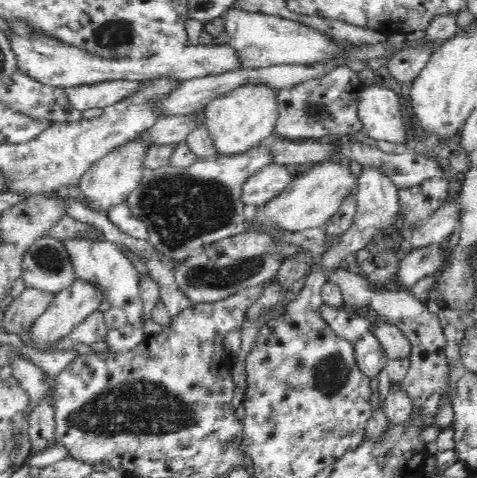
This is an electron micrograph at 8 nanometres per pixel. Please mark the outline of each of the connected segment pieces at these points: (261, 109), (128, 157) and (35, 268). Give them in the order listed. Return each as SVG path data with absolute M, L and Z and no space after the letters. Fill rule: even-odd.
M240 86L206 105L207 133L219 156L242 154L270 137L278 120L276 92L267 86Z
M138 134L133 140L117 146L93 162L79 178L79 183L76 185L80 191L82 190L82 196L86 198L87 208L107 215L112 206L124 204L128 195L139 185L141 172L144 169L141 165L141 158L147 148L147 144L141 142Z
M44 236L27 248L20 277L26 287L37 288L52 295L70 288L77 280L66 245Z

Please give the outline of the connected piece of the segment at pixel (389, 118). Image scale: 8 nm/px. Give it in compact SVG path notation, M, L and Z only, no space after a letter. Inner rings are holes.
M370 85L356 95L362 134L375 140L406 142L407 131L398 103L398 94L386 86Z

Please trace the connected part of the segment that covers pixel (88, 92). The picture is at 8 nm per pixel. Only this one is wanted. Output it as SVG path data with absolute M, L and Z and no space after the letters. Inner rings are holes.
M106 79L95 83L78 83L76 86L63 86L61 89L68 102L78 111L90 108L106 109L137 91L139 81L128 79Z

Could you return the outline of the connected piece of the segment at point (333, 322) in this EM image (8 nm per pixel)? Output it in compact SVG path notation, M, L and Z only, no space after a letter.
M326 304L322 305L320 311L333 331L353 344L356 344L366 332L371 330L370 314L366 311L346 312L343 308Z

